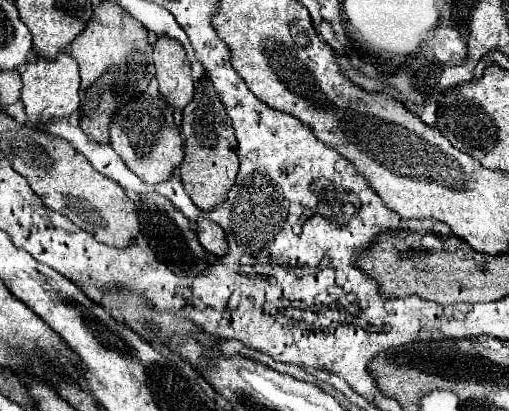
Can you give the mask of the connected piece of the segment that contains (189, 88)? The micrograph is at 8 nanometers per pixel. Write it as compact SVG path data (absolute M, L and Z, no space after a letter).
M159 37L153 51L159 91L163 99L173 107L183 111L185 105L193 99L193 79L191 67L185 57L185 49L177 41Z

